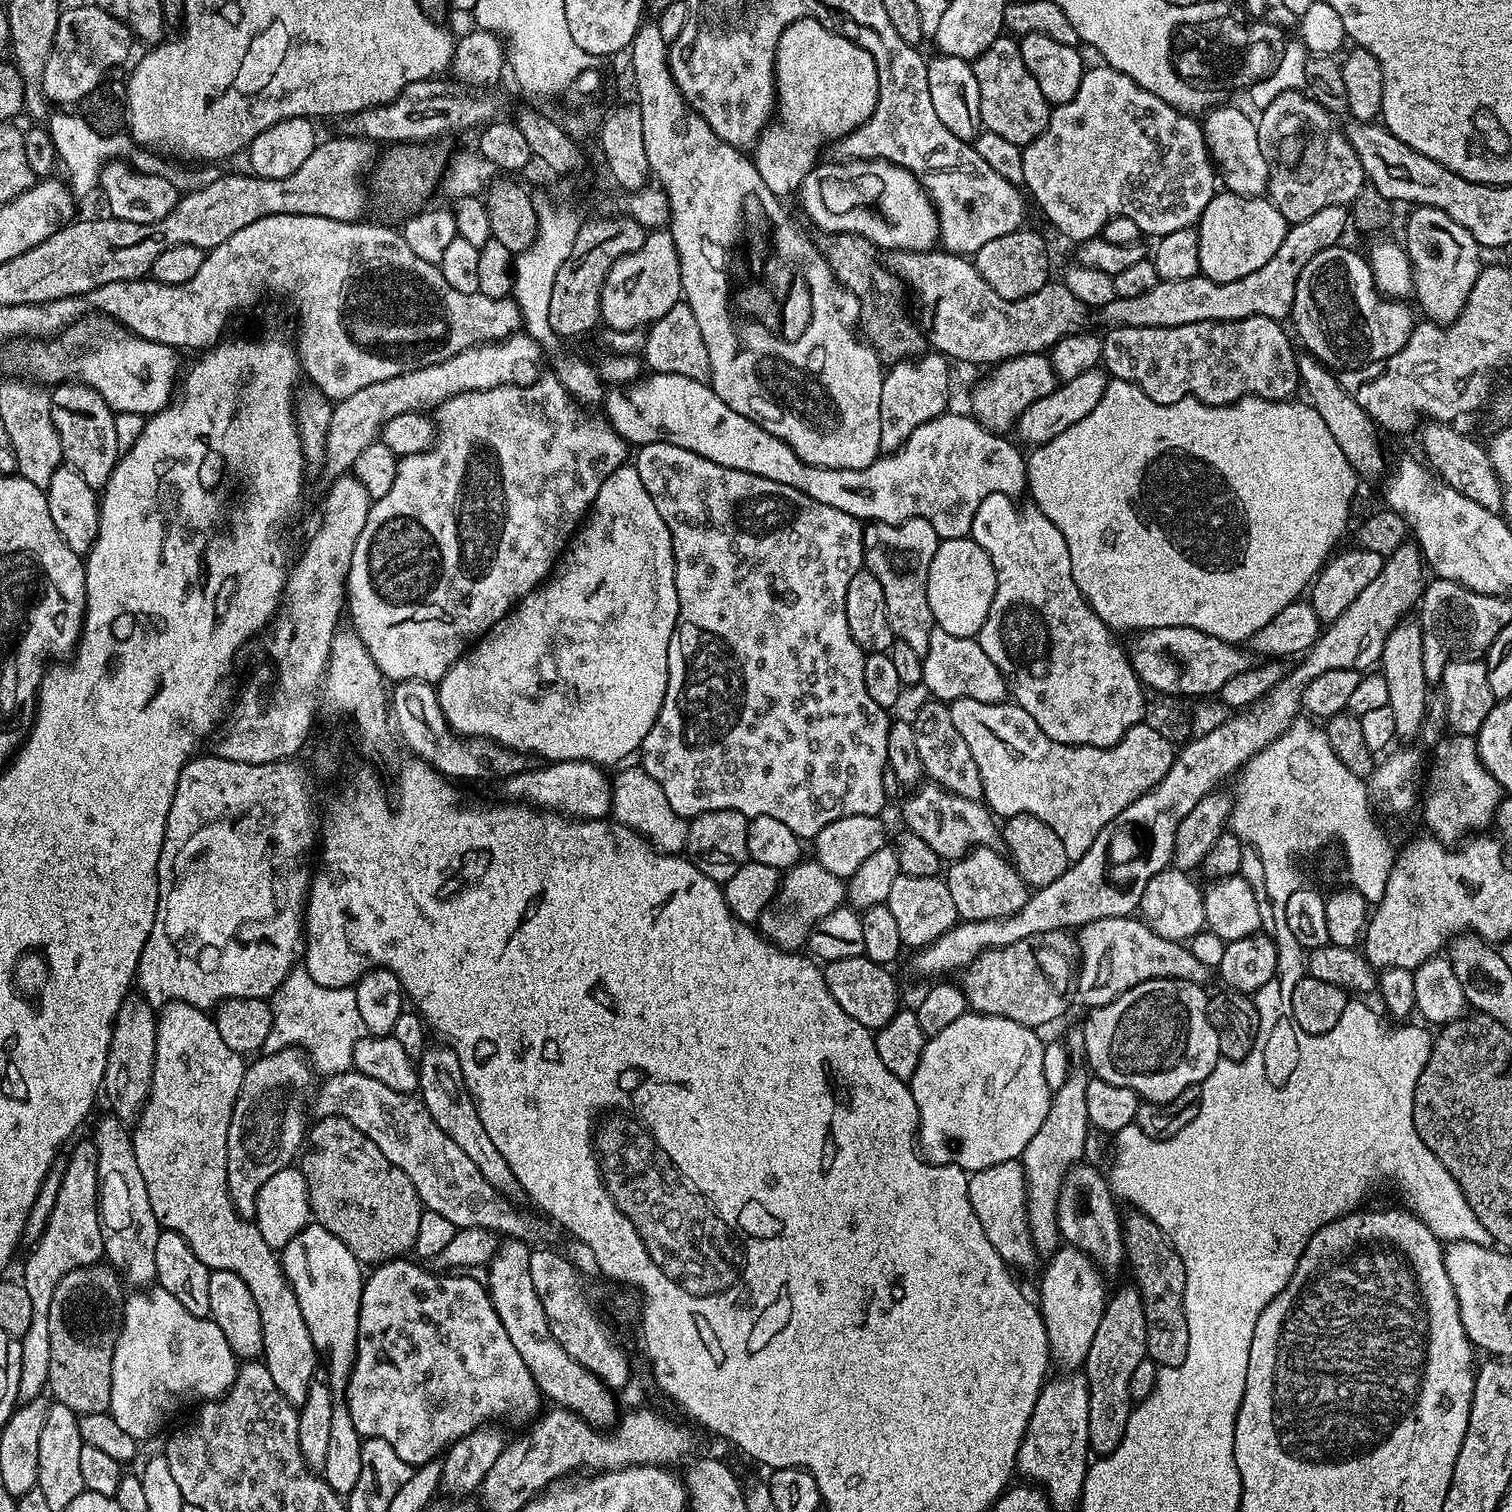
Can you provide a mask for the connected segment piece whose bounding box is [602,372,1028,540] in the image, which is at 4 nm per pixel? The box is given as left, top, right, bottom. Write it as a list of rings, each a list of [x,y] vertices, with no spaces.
[[[652,372],[625,388],[613,387],[604,396],[602,408],[613,430],[629,445],[666,442],[682,446],[682,450],[710,458],[718,466],[794,486],[814,502],[834,506],[834,510],[842,510],[861,522],[900,524],[917,516],[930,522],[941,540],[971,533],[982,498],[995,492],[1019,497],[1028,482],[1025,453],[1020,453],[1007,435],[992,432],[971,415],[959,416],[953,410],[918,426],[897,452],[881,455],[862,470],[850,470],[802,462],[782,438],[774,438],[738,410],[730,410],[711,383],[682,378],[682,374]]]

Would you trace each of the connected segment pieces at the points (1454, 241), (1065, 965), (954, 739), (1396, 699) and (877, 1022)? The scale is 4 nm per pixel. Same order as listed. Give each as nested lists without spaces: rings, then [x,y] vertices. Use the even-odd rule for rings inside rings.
[[[1416,206],[1411,209],[1404,224],[1402,247],[1412,263],[1412,291],[1414,300],[1420,303],[1429,321],[1447,326],[1462,314],[1462,306],[1470,296],[1470,290],[1478,278],[1482,261],[1480,243],[1466,230],[1458,226],[1450,214],[1430,206]]]
[[[1050,930],[1005,948],[987,948],[969,962],[961,976],[958,984],[971,1011],[1010,1018],[1040,1030],[1068,1008],[1068,987],[1073,987],[1078,976],[1078,940],[1071,931]]]
[[[930,698],[922,706],[912,726],[917,738],[923,775],[931,783],[941,784],[948,792],[958,794],[962,798],[980,800],[984,795],[982,774],[978,774],[978,766],[974,763],[974,754],[970,754],[970,746],[966,746],[962,734],[958,734],[958,729],[954,727],[948,704],[943,700]]]
[[[1401,621],[1400,625],[1391,631],[1386,638],[1385,648],[1381,652],[1378,663],[1379,675],[1386,678],[1388,705],[1390,710],[1394,710],[1396,735],[1404,742],[1411,741],[1408,740],[1411,736],[1419,734],[1430,702],[1430,696],[1428,696],[1430,682],[1422,670],[1421,628],[1419,623],[1410,621]]]
[[[845,954],[837,960],[827,961],[822,971],[834,1002],[838,1002],[838,1006],[842,1006],[842,1010],[846,1010],[846,1014],[850,1014],[854,1022],[862,1022],[862,1026],[869,1030],[886,1026],[886,1022],[890,1022],[890,1018],[901,1011],[900,988],[896,985],[895,978],[888,973],[891,971],[885,965],[871,960],[869,956]]]

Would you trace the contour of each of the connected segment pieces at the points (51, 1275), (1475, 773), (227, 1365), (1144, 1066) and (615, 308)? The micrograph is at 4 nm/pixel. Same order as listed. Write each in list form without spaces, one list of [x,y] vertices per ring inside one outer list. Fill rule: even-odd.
[[[91,1139],[84,1140],[81,1144],[71,1145],[72,1153],[68,1156],[68,1165],[62,1168],[60,1185],[56,1201],[52,1207],[50,1218],[46,1222],[44,1232],[39,1240],[31,1245],[32,1253],[24,1264],[24,1276],[22,1283],[26,1294],[30,1294],[30,1306],[34,1306],[34,1318],[30,1322],[30,1330],[26,1330],[24,1336],[19,1337],[22,1350],[22,1374],[18,1386],[17,1401],[41,1399],[42,1393],[48,1388],[48,1375],[50,1374],[50,1298],[54,1298],[54,1286],[70,1274],[70,1270],[78,1270],[82,1266],[101,1263],[104,1256],[104,1243],[102,1242],[102,1230],[100,1229],[100,1199],[98,1198],[98,1154],[96,1145]]]
[[[1448,734],[1436,744],[1432,752],[1432,765],[1427,765],[1426,779],[1422,784],[1424,824],[1429,833],[1444,844],[1452,846],[1469,834],[1493,823],[1502,799],[1502,789],[1497,780],[1480,761],[1476,741],[1470,736]]]
[[[159,1286],[147,1290],[136,1290],[124,1301],[118,1335],[112,1359],[112,1385],[108,1395],[107,1411],[118,1422],[121,1430],[126,1430],[130,1438],[137,1442],[148,1440],[183,1404],[199,1406],[205,1402],[215,1402],[232,1387],[236,1380],[238,1357],[233,1352],[226,1334],[216,1321],[202,1316],[192,1316],[174,1294]]]
[[[1158,978],[1138,982],[1138,986],[1114,998],[1114,1002],[1091,1009],[1084,1020],[1082,1031],[1086,1064],[1095,1079],[1132,1088],[1141,1101],[1154,1104],[1165,1104],[1176,1098],[1182,1090],[1203,1085],[1204,1079],[1222,1059],[1218,1034],[1208,1017],[1209,993],[1204,990],[1193,980]]]
[[[652,230],[645,235],[642,246],[614,262],[606,274],[600,291],[600,318],[614,332],[643,329],[662,318],[666,310],[681,303],[680,263],[674,238],[667,230]]]

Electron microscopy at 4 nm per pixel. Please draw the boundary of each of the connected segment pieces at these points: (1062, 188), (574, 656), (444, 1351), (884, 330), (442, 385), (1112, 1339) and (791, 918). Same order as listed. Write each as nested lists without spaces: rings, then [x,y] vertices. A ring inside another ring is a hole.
[[[1107,66],[1099,67],[1089,67],[1085,71],[1082,82],[1078,82],[1078,92],[1074,94],[1074,98],[1070,98],[1070,102],[1055,105],[1049,111],[1046,130],[1042,130],[1042,134],[1038,134],[1038,138],[1034,138],[1034,142],[1023,145],[1022,184],[1027,195],[1031,199],[1032,196],[1036,199],[1036,204],[1044,211],[1045,218],[1066,239],[1073,240],[1073,242],[1089,240],[1101,235],[1106,222],[1110,222],[1110,218],[1118,218],[1119,216],[1132,219],[1134,226],[1138,226],[1140,233],[1145,237],[1152,236],[1151,238],[1159,238],[1166,234],[1174,234],[1174,230],[1193,227],[1218,191],[1218,172],[1208,154],[1201,121],[1195,115],[1179,112],[1177,108],[1162,102],[1162,98],[1150,94],[1150,90],[1142,90],[1142,86],[1138,86],[1138,82],[1134,82],[1134,78],[1126,78],[1126,74]]]
[[[626,462],[606,482],[602,482],[602,490],[594,498],[586,519],[579,525],[578,531],[569,539],[565,549],[556,561],[554,571],[536,591],[526,594],[516,603],[511,612],[506,613],[490,631],[481,636],[468,651],[456,659],[454,666],[446,670],[446,674],[438,682],[436,694],[445,716],[464,716],[463,733],[470,738],[494,740],[505,748],[513,748],[516,752],[531,754],[533,757],[545,756],[548,762],[557,760],[585,760],[591,764],[609,766],[619,765],[628,755],[639,753],[640,743],[650,734],[650,726],[660,713],[662,698],[666,694],[668,681],[668,651],[670,638],[674,634],[674,626],[678,622],[678,586],[674,586],[674,550],[670,530],[666,530],[666,522],[662,522],[662,514],[654,507],[654,498],[646,494],[646,486],[642,486],[642,478],[638,478],[638,470]]]
[[[397,1258],[389,1260],[371,1269],[372,1277],[369,1275],[364,1282],[361,1294],[361,1310],[357,1330],[357,1356],[353,1366],[352,1376],[347,1388],[346,1403],[349,1408],[350,1417],[354,1420],[354,1426],[360,1437],[382,1438],[394,1446],[394,1454],[402,1458],[407,1464],[419,1466],[437,1459],[447,1449],[453,1440],[470,1434],[475,1428],[483,1428],[489,1422],[504,1422],[500,1420],[513,1420],[519,1426],[527,1425],[529,1422],[541,1415],[542,1397],[540,1387],[534,1382],[526,1362],[522,1362],[522,1354],[510,1342],[510,1334],[506,1334],[506,1326],[502,1326],[502,1318],[498,1318],[498,1310],[494,1310],[492,1297],[488,1295],[488,1289],[483,1283],[475,1280],[472,1274],[437,1274],[435,1271],[427,1272],[419,1263],[411,1264],[411,1259]]]
[[[836,234],[829,237],[827,246],[824,246],[824,253],[828,259],[828,264],[835,267],[838,272],[856,292],[866,296],[868,286],[874,290],[880,298],[880,302],[870,302],[866,306],[864,317],[864,328],[868,332],[867,340],[874,340],[878,350],[884,354],[881,358],[885,365],[891,366],[900,360],[913,359],[923,355],[927,349],[927,339],[920,326],[912,319],[908,318],[906,308],[902,304],[902,296],[899,293],[902,289],[899,281],[891,281],[888,288],[882,288],[882,278],[884,278],[885,267],[878,264],[876,255],[878,250],[870,241],[854,234]]]
[[[517,334],[507,336],[505,340],[489,340],[483,344],[475,344],[473,348],[462,350],[437,364],[428,364],[425,368],[415,368],[394,378],[362,386],[362,390],[350,394],[350,398],[335,405],[326,434],[323,471],[332,478],[345,475],[358,454],[362,454],[366,446],[381,439],[384,424],[400,414],[429,409],[459,392],[488,390],[502,384],[533,384],[538,378],[536,367],[539,366],[540,360],[542,361],[542,353],[538,343],[528,335]]]
[[[1135,1286],[1120,1288],[1107,1297],[1102,1314],[1102,1322],[1098,1322],[1098,1330],[1094,1334],[1094,1342],[1090,1342],[1090,1350],[1086,1354],[1082,1371],[1088,1379],[1088,1397],[1090,1398],[1090,1426],[1088,1427],[1088,1446],[1093,1453],[1107,1454],[1112,1452],[1118,1442],[1126,1434],[1126,1422],[1130,1418],[1134,1401],[1130,1394],[1130,1370],[1138,1366],[1148,1356],[1146,1342],[1146,1314],[1142,1306],[1140,1289]]]
[[[805,859],[781,875],[780,889],[776,891],[766,910],[762,910],[758,930],[764,939],[771,940],[780,948],[803,949],[808,943],[808,935],[814,930],[817,922],[826,918],[826,914],[841,907],[845,900],[845,881],[816,863],[815,859]]]

